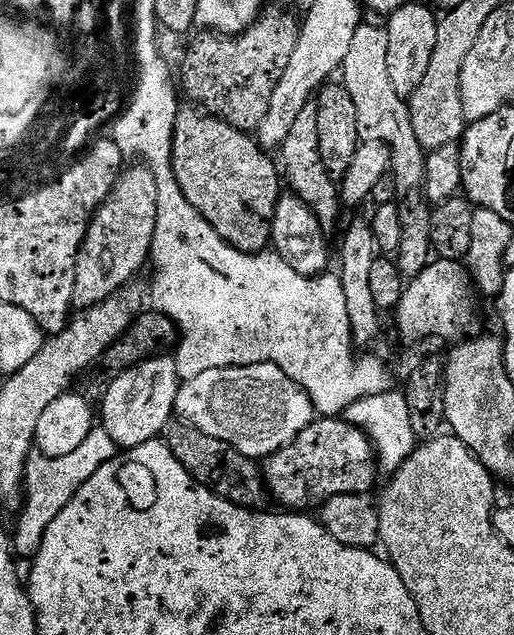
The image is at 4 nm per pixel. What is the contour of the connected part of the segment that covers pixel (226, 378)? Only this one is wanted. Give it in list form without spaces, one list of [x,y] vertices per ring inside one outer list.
[[[261,363],[205,371],[197,375],[197,379],[182,382],[177,391],[174,416],[197,427],[197,431],[205,431],[205,435],[213,435],[213,439],[229,443],[237,451],[241,451],[241,455],[252,459],[266,459],[293,439],[297,439],[297,435],[301,435],[301,431],[305,431],[305,427],[309,427],[316,420],[317,414],[307,392],[297,383],[293,383],[293,379],[289,379],[289,375],[281,371],[281,367]]]

